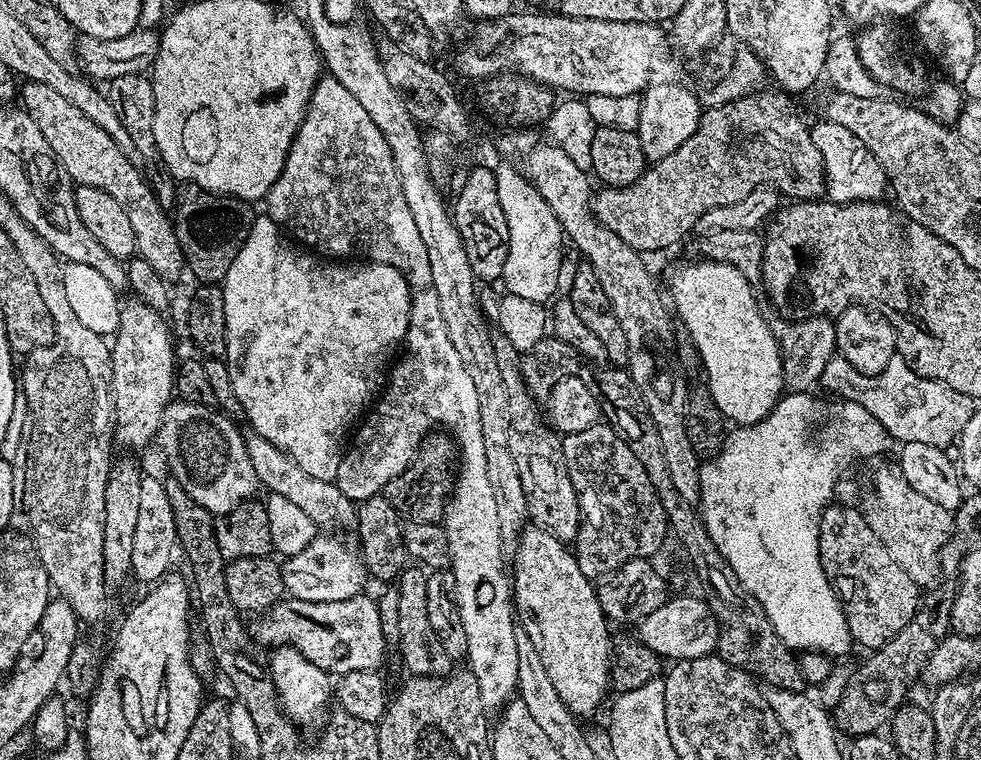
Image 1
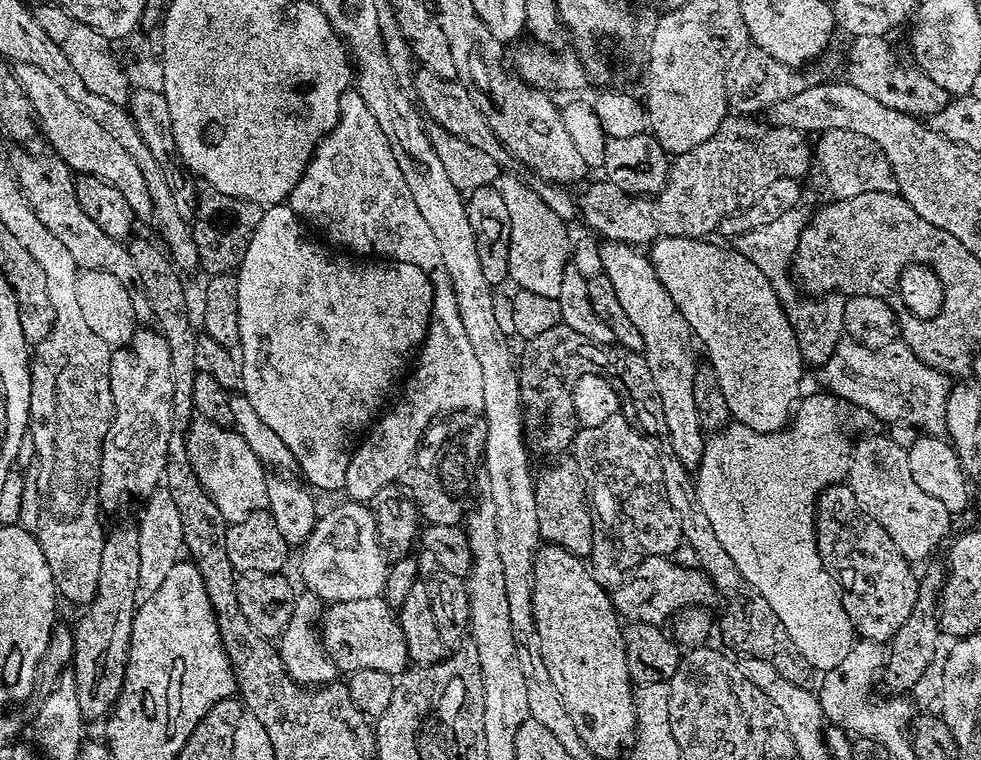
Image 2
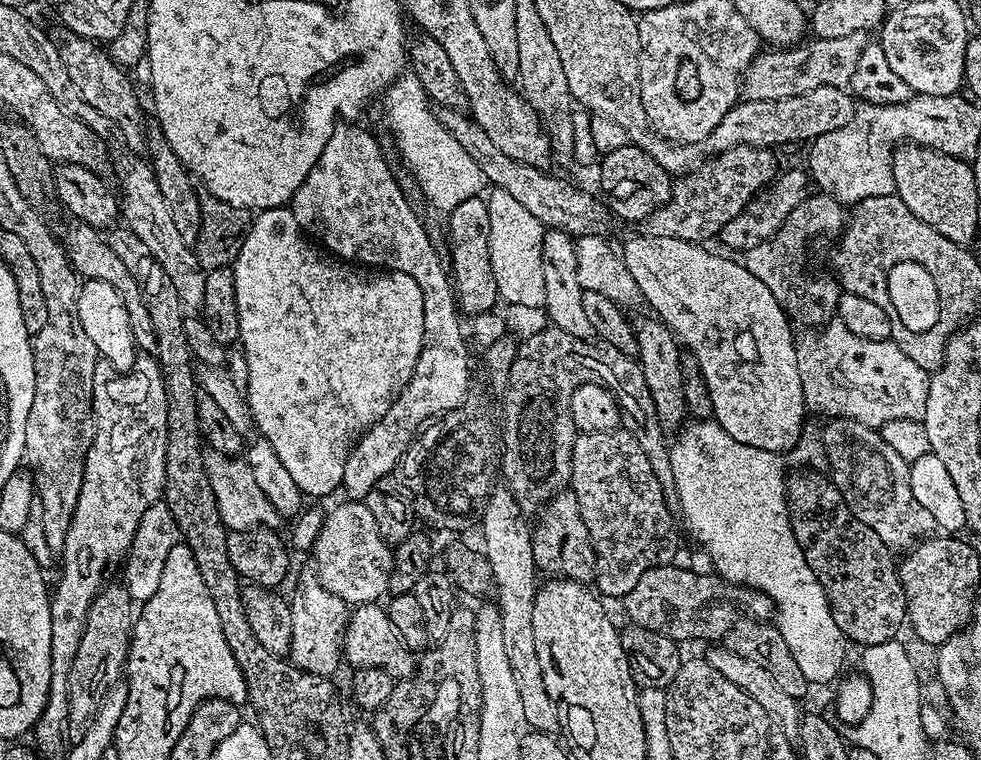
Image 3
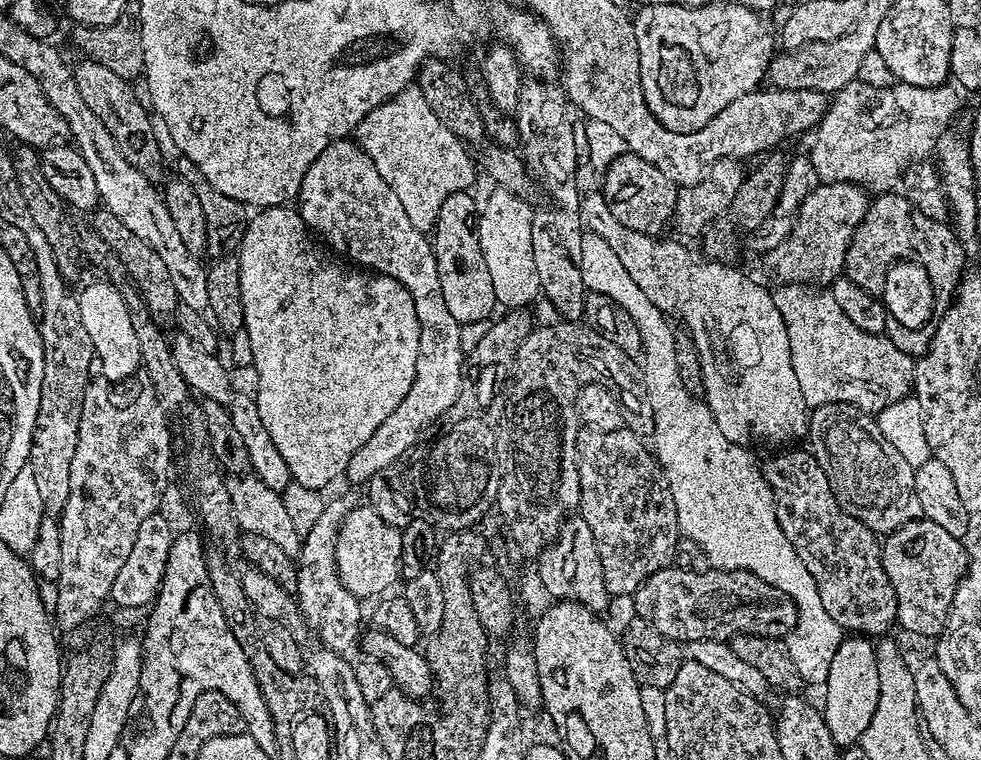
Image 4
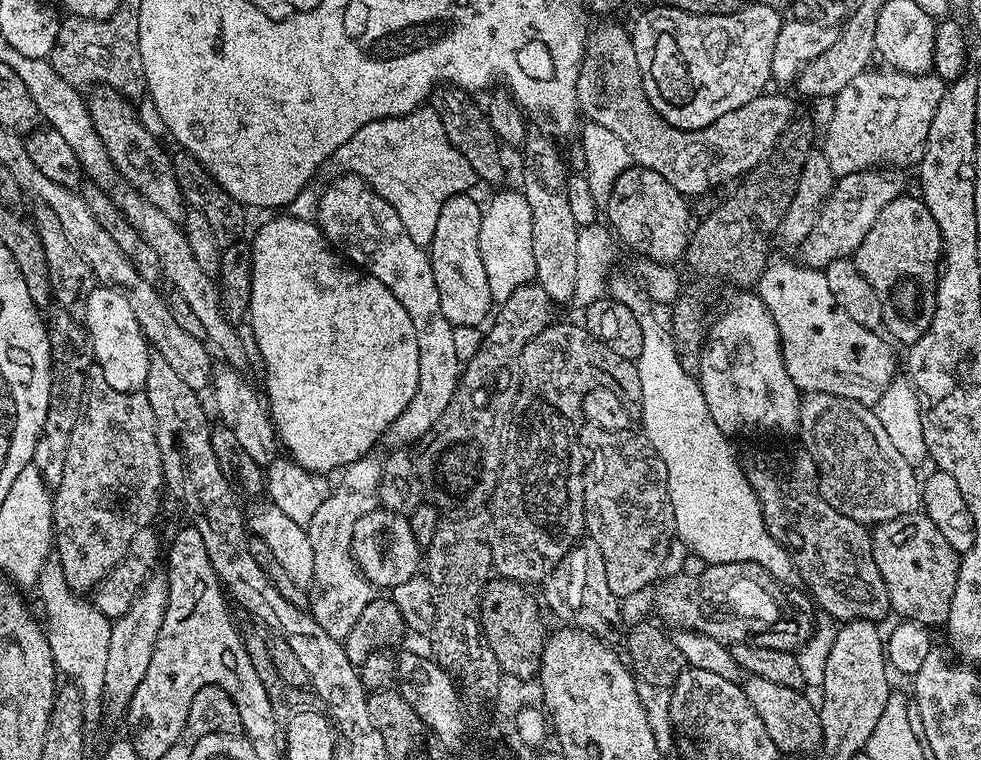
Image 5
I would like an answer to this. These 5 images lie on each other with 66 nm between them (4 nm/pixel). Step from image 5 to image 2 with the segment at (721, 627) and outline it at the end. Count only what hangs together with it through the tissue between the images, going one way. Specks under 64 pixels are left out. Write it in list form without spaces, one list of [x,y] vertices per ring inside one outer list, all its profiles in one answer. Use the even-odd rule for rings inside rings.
[[[655,556],[654,558],[646,558],[637,568],[633,568],[631,572],[625,576],[624,581],[621,582],[616,588],[611,589],[610,597],[612,599],[612,607],[615,608],[617,617],[621,621],[627,622],[629,624],[650,624],[650,625],[663,625],[664,623],[671,621],[672,617],[676,615],[676,613],[682,611],[683,608],[694,608],[697,606],[704,606],[707,605],[707,600],[712,596],[712,584],[710,581],[707,580],[706,577],[703,576],[700,572],[695,572],[694,569],[688,568],[692,566],[685,566],[683,563],[677,562],[678,564],[672,565],[671,559],[668,556]]]

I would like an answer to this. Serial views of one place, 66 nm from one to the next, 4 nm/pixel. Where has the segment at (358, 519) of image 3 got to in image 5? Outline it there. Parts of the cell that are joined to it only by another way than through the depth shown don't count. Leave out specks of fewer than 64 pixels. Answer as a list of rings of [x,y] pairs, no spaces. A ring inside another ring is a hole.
[[[377,506],[370,514],[364,514],[354,526],[352,556],[360,572],[377,589],[394,590],[402,582],[410,582],[422,568],[422,547],[415,540],[409,517],[388,512]]]

